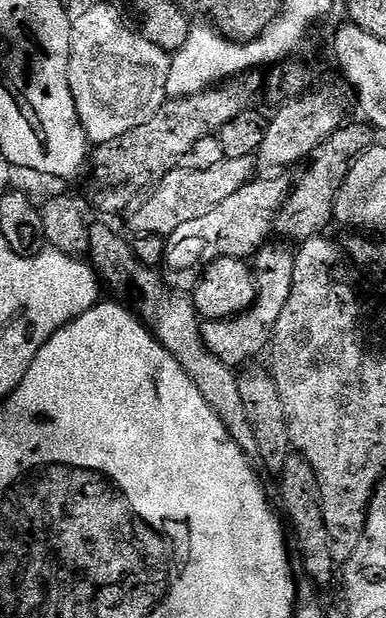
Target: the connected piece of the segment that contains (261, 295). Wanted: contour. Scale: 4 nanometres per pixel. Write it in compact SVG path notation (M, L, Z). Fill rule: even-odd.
M263 243L262 247L254 253L252 257L252 268L256 273L256 295L254 303L244 311L239 312L237 316L227 316L224 320L208 320L201 321L201 330L204 346L208 351L216 356L222 363L235 370L241 369L247 362L253 361L253 356L258 356L267 351L270 347L270 340L274 337L274 327L280 318L280 310L284 310L284 302L288 302L288 298L292 294L292 274L294 273L294 252L286 249L285 243L270 244Z

